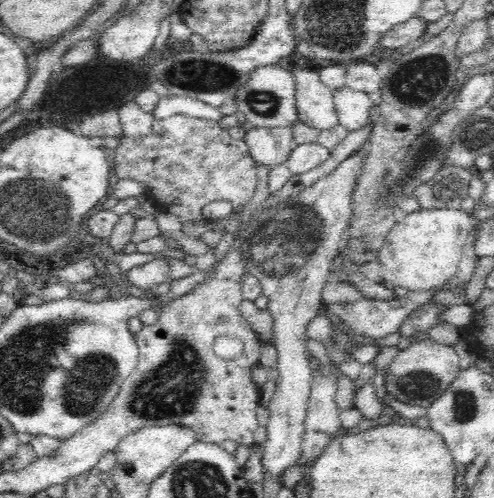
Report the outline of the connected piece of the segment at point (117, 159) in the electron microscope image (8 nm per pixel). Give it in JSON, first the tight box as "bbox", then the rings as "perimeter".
{"bbox":[112,114,258,222],"perimeter":[[[182,114],[172,115],[164,120],[154,120],[152,132],[143,137],[122,136],[115,150],[112,166],[118,178],[137,180],[147,186],[150,200],[165,204],[166,212],[175,214],[186,222],[207,222],[202,210],[215,200],[228,200],[234,207],[242,207],[252,200],[258,186],[256,161],[248,150],[244,139],[234,139],[228,131],[214,120],[191,118]]]}

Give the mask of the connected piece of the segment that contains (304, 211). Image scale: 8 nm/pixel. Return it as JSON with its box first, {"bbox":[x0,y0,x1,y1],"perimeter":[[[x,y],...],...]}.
{"bbox":[241,146,367,482],"perimeter":[[[360,146],[360,150],[349,155],[336,170],[320,178],[310,188],[290,196],[286,202],[282,202],[280,208],[264,210],[260,216],[253,218],[257,226],[243,232],[241,252],[246,262],[246,272],[259,280],[262,294],[268,298],[267,309],[273,318],[270,342],[278,353],[279,377],[267,406],[267,440],[261,445],[264,472],[279,482],[282,482],[282,474],[288,468],[297,466],[302,456],[313,370],[308,359],[306,326],[312,318],[318,316],[322,305],[322,289],[341,245],[348,238],[346,230],[351,217],[352,193],[366,152],[367,146]]]}

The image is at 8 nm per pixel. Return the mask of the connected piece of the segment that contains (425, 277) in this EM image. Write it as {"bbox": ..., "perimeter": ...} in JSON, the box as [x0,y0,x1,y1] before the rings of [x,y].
{"bbox":[379,208,475,291],"perimeter":[[[421,208],[406,214],[404,220],[386,236],[379,251],[382,283],[390,288],[402,286],[410,291],[442,287],[456,274],[466,240],[474,227],[475,219],[462,209]]]}

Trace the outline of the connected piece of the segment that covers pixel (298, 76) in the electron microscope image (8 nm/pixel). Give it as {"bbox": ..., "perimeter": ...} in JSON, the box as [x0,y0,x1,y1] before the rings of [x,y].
{"bbox":[287,63,339,131],"perimeter":[[[293,63],[287,65],[296,83],[298,120],[319,131],[339,124],[334,105],[335,92],[320,81],[319,71]]]}

